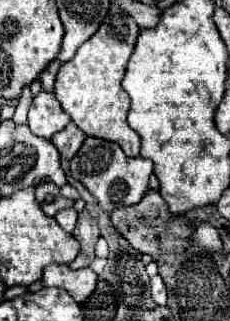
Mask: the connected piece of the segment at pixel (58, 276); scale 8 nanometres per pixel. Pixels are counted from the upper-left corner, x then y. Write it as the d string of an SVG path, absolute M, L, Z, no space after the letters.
M47 265L43 271L43 285L45 287L59 287L65 289L77 303L83 303L93 291L97 283L97 273L91 269L73 271L67 265Z

